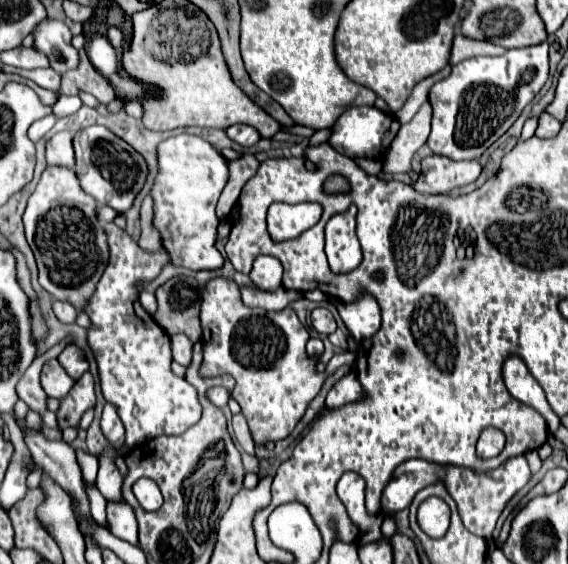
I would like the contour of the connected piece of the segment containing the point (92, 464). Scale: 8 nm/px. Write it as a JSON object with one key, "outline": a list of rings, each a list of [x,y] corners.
{"outline":[[[76,450],[76,458],[82,468],[84,480],[88,480],[92,484],[96,480],[96,472],[98,472],[98,458],[90,452],[84,452],[84,450]]]}

